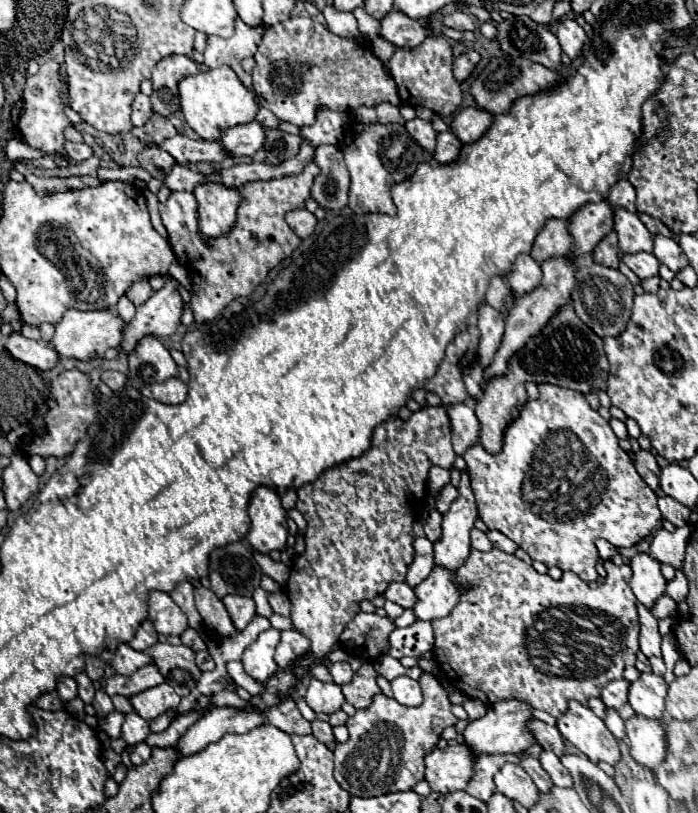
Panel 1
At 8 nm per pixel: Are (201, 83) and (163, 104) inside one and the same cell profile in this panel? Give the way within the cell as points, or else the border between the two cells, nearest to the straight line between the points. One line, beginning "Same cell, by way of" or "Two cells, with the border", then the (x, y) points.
Two cells, with the border (180, 112), (179, 81), (189, 75), (196, 75), (200, 72)

